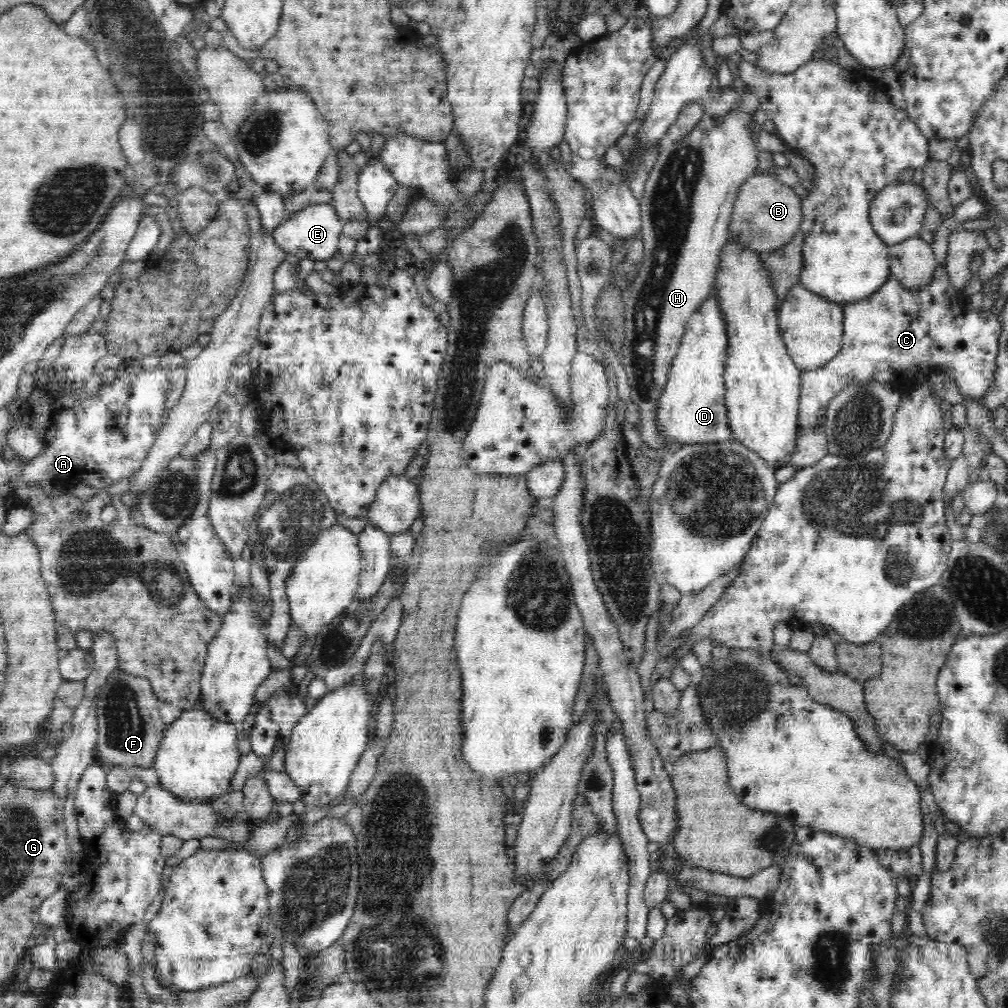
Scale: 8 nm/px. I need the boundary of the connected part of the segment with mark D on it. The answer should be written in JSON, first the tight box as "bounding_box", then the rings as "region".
{"bounding_box":[656,295,730,444],"region":[[[712,295],[699,306],[688,319],[684,336],[656,406],[656,424],[668,442],[704,444],[730,440],[725,405],[725,366],[727,360],[728,335],[724,313]]]}

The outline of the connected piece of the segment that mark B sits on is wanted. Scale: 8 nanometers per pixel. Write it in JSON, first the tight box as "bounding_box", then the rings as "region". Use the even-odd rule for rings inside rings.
{"bounding_box":[728,172,803,255],"region":[[[757,172],[740,186],[728,225],[728,238],[756,253],[767,255],[788,244],[799,232],[803,216],[802,201],[792,188],[776,181],[771,174]]]}

